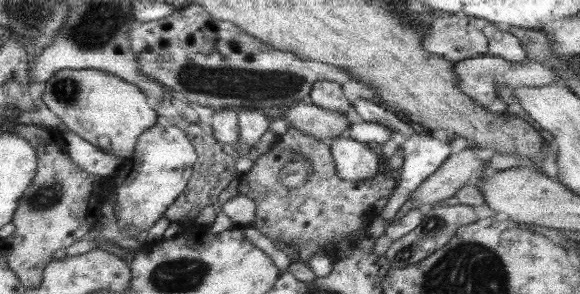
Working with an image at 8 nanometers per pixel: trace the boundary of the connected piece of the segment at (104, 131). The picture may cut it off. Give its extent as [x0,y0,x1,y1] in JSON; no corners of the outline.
[41,69,157,158]

